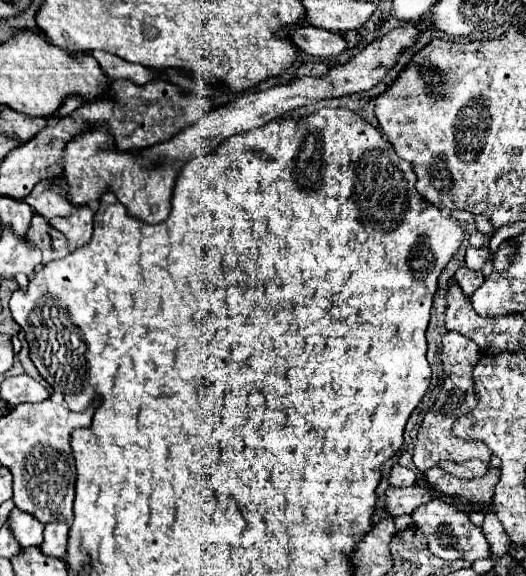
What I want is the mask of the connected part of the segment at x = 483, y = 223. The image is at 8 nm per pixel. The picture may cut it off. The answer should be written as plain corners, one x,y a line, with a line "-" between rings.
474,215
474,225
476,225
476,231
480,231
480,233
484,233
484,235
488,235
488,237
492,237
498,229
492,225
492,221
490,221
490,217
486,217
486,215

